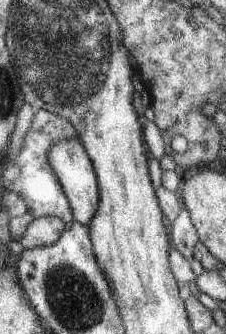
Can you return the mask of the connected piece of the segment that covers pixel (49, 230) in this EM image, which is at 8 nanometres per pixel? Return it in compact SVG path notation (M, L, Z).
M56 215L35 218L27 227L23 237L18 240L25 249L53 245L58 242L67 229L67 222Z

